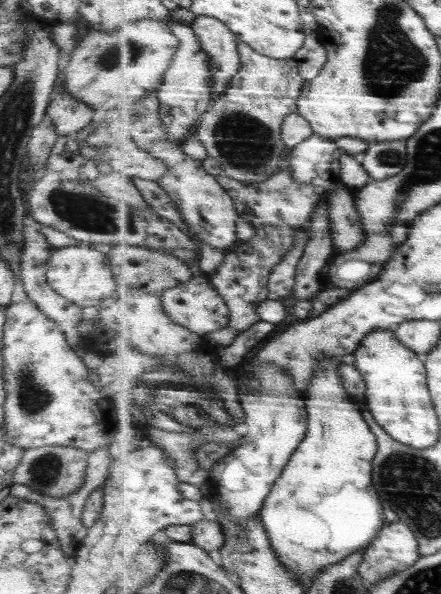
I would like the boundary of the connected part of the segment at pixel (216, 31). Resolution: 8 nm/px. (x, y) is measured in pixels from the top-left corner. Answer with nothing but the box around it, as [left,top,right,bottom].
[191,16,243,100]

